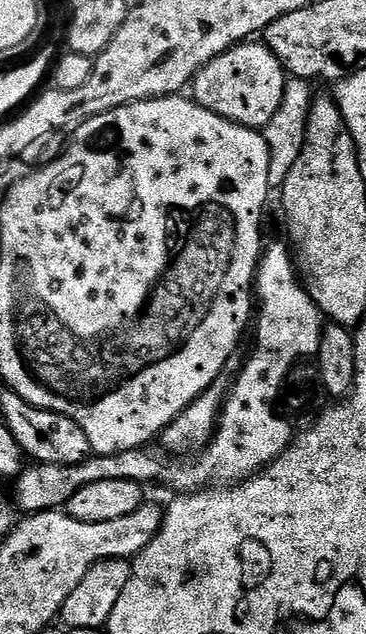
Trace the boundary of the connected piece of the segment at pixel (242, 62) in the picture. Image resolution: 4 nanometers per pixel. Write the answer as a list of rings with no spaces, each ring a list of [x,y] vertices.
[[[241,42],[204,65],[198,76],[198,84],[200,80],[205,92],[198,96],[198,100],[222,118],[247,128],[263,130],[270,118],[278,114],[278,106],[282,106],[286,73],[284,65],[267,44],[252,43],[256,42]]]

